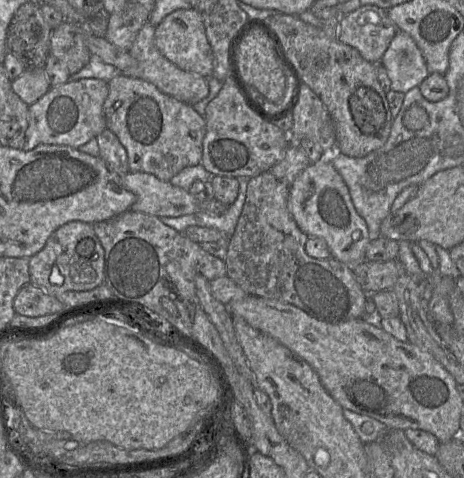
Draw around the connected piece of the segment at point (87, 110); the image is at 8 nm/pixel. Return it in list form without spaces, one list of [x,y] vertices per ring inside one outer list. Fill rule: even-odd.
[[[87,78],[51,87],[38,101],[29,105],[28,127],[22,150],[30,151],[39,144],[78,148],[107,129],[104,103],[109,94],[108,82]]]

